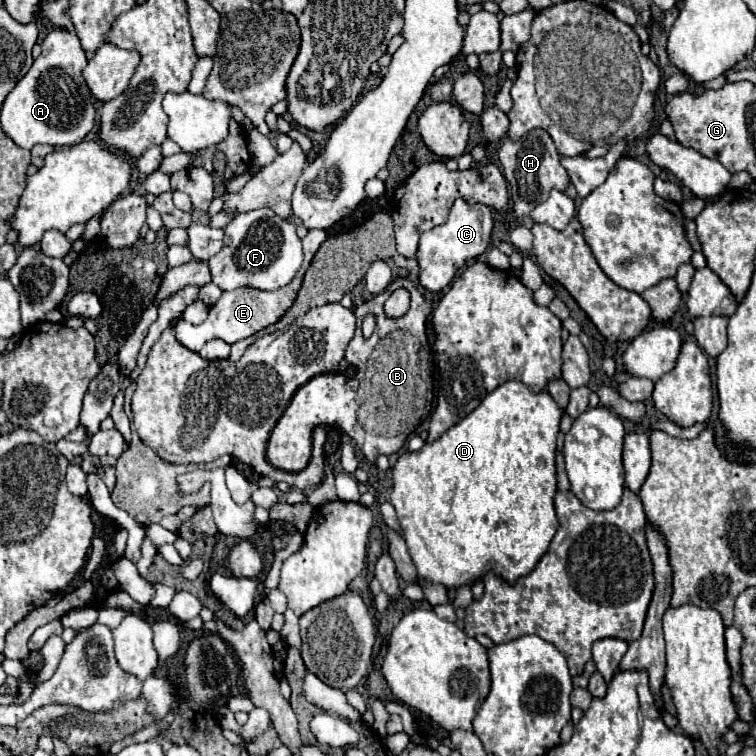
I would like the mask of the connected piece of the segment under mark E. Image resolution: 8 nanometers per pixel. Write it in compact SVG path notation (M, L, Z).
M309 230L307 236L301 240L303 242L303 252L305 252L305 260L303 260L303 266L297 270L293 282L289 282L287 286L279 288L279 290L273 290L273 292L265 292L265 290L257 290L257 288L237 288L237 290L231 290L231 292L223 292L221 298L217 300L217 304L213 304L209 308L209 316L203 324L199 326L193 326L193 324L187 324L187 322L181 322L177 324L175 328L175 336L177 340L193 350L193 352L199 352L201 346L213 338L219 338L219 340L225 340L227 344L235 344L247 336L253 336L257 334L259 330L275 324L289 308L291 304L295 302L297 298L297 292L299 292L299 286L301 286L301 280L303 280L303 274L311 262L311 258L315 256L315 252L319 250L321 242L325 240L325 232L323 230Z

